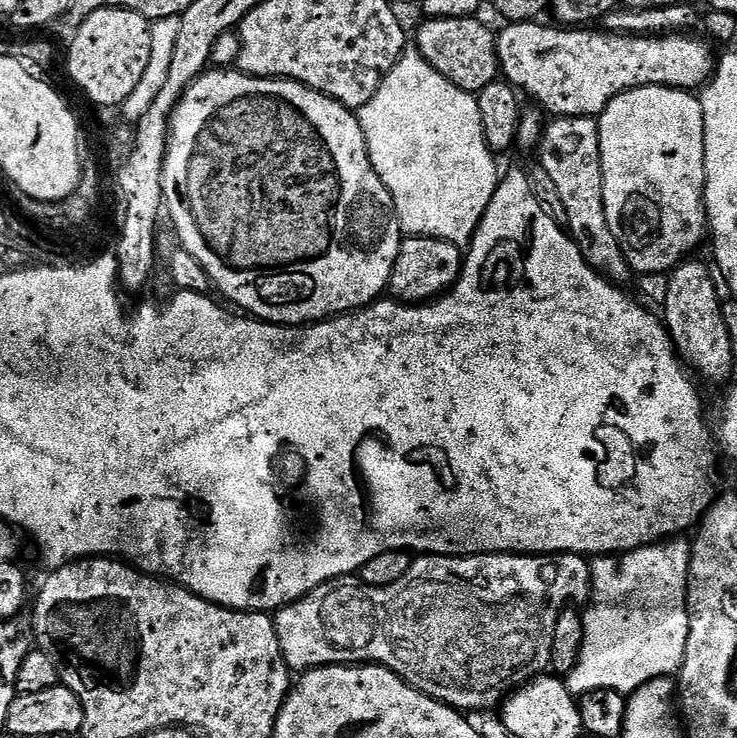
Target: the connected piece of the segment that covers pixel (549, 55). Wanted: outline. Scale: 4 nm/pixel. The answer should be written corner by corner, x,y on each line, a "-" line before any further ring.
533,22
531,24
509,24
503,25
504,29
499,29
496,37
496,53
500,59
500,71
503,79
511,84
513,88
519,90
525,97
529,96
532,100
537,100
546,111
552,112
553,117
558,116
590,116
599,117
604,107
618,94
627,92
630,88
647,88
650,84
658,84
662,88
682,88
685,90
696,90
708,83
714,75
714,69
718,63
717,57
712,57
711,48
702,40
698,40
692,34
653,34
650,36
625,36
615,32
603,30
569,30
564,26
547,28
544,22

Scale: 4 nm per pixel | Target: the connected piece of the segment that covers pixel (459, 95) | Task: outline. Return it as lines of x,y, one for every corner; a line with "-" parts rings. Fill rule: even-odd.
408,50
401,56
397,64
388,71
382,86
378,86
374,98
370,98
370,102
366,102
366,106
359,109
358,115
366,138
368,157
378,174
378,178
382,178
386,190
390,190
390,198
396,207
396,217
400,219
401,233
408,236
433,236
435,240
445,240
461,246
467,245
471,241
472,235
476,233
476,227
480,224
482,214
486,214
486,206
490,206
490,198
494,198
494,190
498,183
498,175
496,176
497,157
488,147
484,137
482,114
478,110
476,96
471,92
462,91
458,86
454,86
454,82
442,78
442,74
438,74
438,70
434,70
434,66
430,66
430,62
426,62
426,58
422,58
420,52

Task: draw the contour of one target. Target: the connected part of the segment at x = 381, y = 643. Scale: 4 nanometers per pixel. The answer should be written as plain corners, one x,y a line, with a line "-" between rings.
489,552
474,556
434,556
424,554
413,559
410,570
406,570
406,574
402,574
402,578
390,582
384,588
366,584
356,574
339,576
336,580
331,580
314,590
310,590
310,594
298,598
293,604
288,604
279,609
275,613
274,619
284,660
293,673
303,674
309,672
312,668
329,668
335,664
351,664
353,666
378,664
382,668
389,668
391,672
398,674
414,690
426,694
432,700
437,700
439,704
448,704
451,708
470,713
495,709
505,699
506,694
541,675
552,663
554,622
558,622
558,614
569,607
570,601
576,606
587,605
592,593
591,563
585,557
578,556
574,552
557,552
555,554

